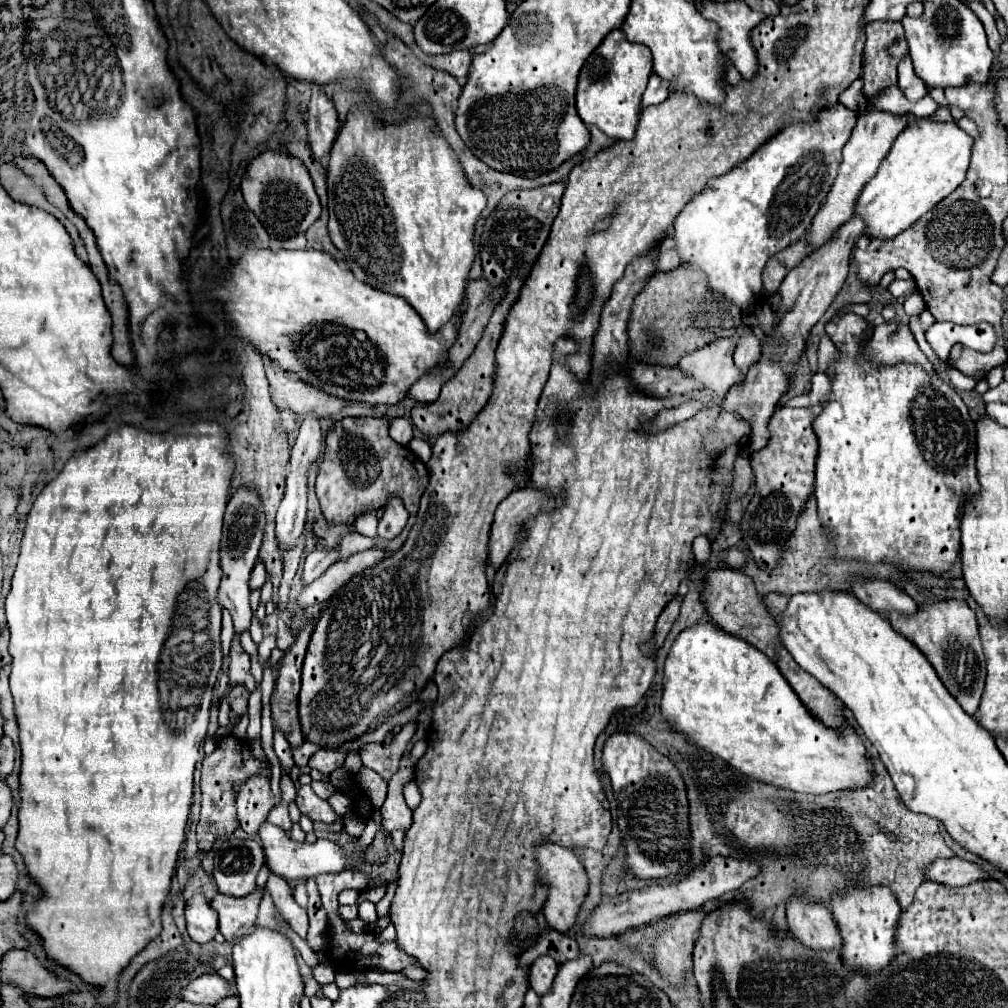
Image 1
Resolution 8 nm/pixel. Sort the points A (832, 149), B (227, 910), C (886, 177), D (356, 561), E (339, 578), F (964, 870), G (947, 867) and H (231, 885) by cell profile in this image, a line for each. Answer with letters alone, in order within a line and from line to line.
A
B
C
D E
F G
H

